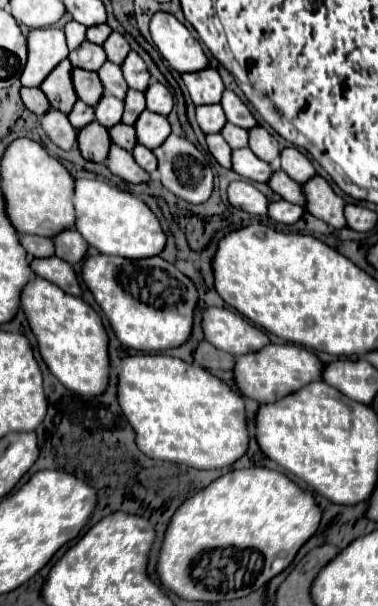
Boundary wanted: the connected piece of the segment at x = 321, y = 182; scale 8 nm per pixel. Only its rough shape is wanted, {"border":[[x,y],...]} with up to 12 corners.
{"border":[[324,177],[302,185],[304,209],[328,225],[346,227],[346,201]]}

